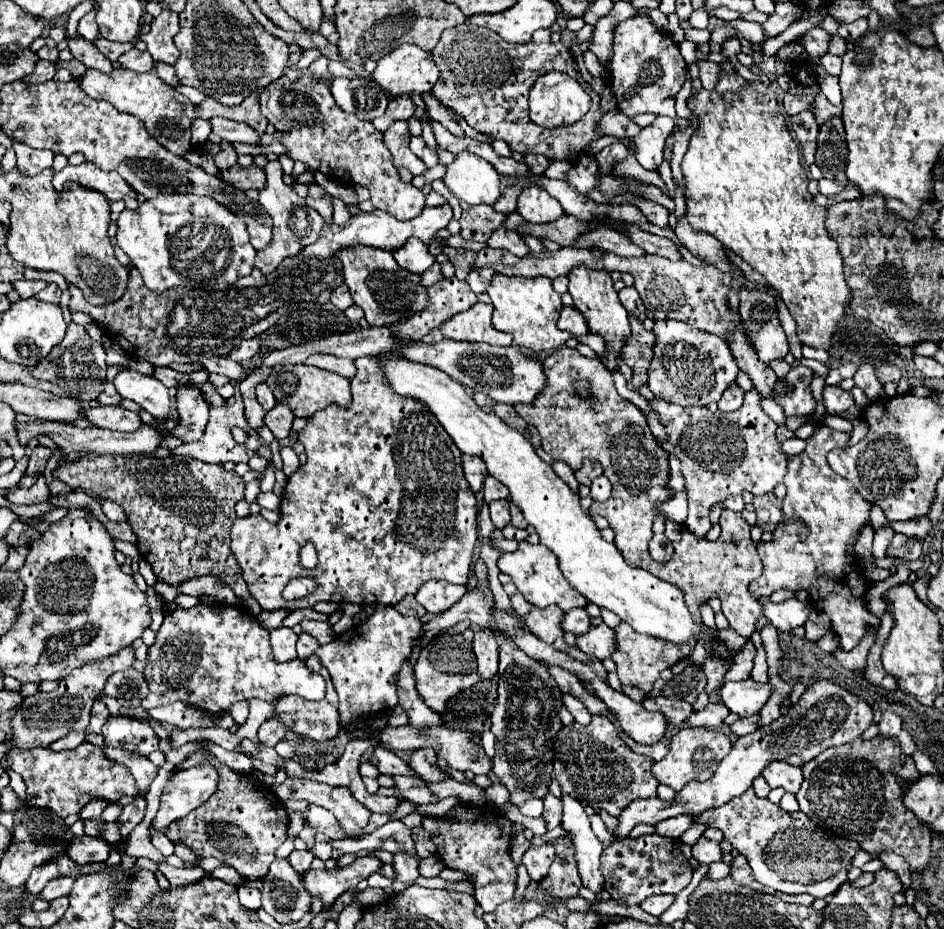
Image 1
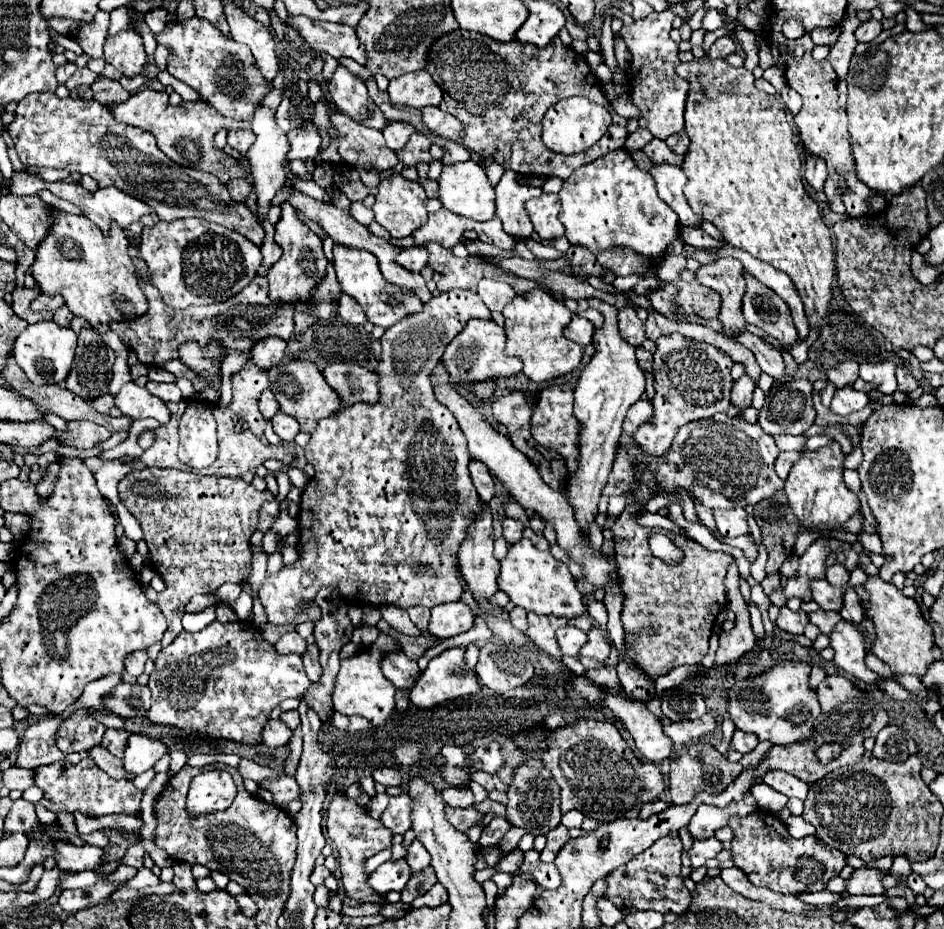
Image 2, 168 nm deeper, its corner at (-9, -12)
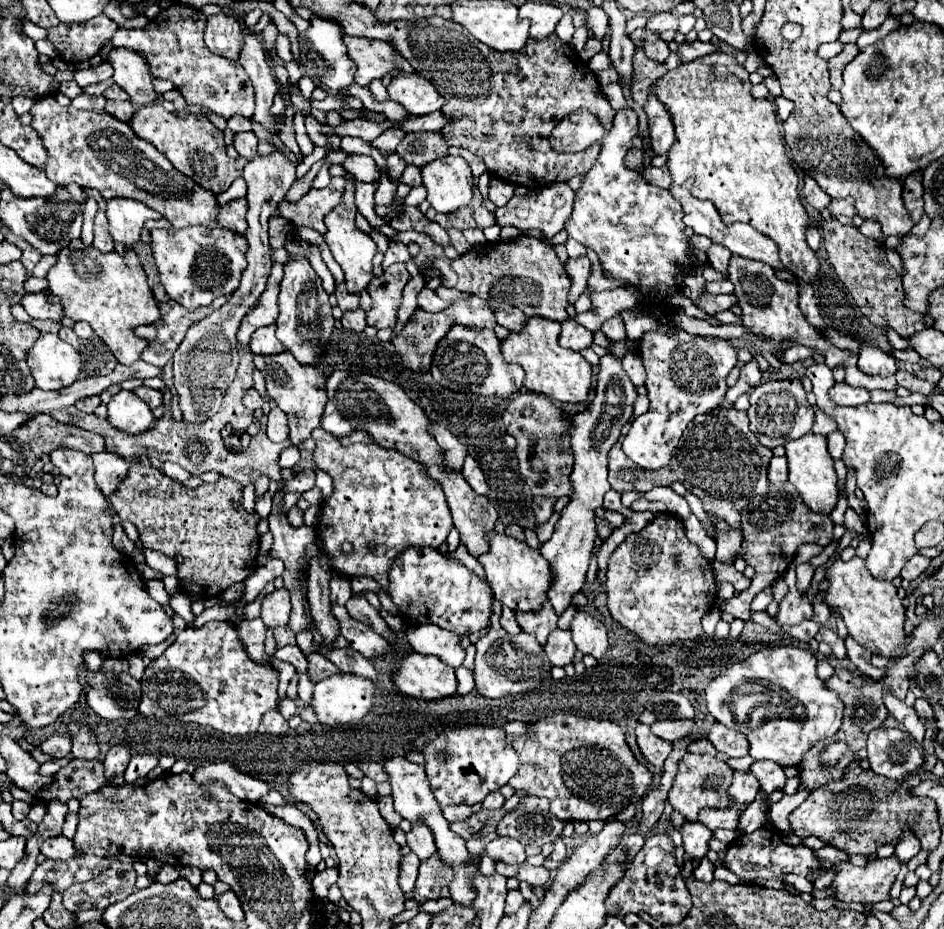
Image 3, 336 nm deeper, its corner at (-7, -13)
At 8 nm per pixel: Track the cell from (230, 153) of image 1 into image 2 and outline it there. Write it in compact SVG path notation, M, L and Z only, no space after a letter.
M232 179L232 183L226 185L230 191L232 201L236 203L244 203L248 199L248 195L252 193L252 185L246 179Z

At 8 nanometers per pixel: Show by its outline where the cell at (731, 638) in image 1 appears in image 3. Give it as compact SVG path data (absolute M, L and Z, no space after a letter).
M718 520L718 528L720 528L720 536L716 540L718 544L718 552L716 552L716 560L722 564L732 566L736 554L740 552L740 542L742 542L742 532L740 530L732 530L724 520Z

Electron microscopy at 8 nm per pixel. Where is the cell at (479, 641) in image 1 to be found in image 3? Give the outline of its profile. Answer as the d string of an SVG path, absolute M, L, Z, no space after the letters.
M496 622L490 632L476 642L476 664L474 664L474 682L478 694L486 698L504 698L510 694L520 694L536 690L542 680L550 680L552 664L546 660L544 648L524 632L510 636Z

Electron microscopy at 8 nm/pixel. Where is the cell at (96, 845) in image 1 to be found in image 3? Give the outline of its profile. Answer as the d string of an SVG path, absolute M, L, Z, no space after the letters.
M56 836L56 838L50 838L50 840L44 840L42 842L42 854L46 858L52 858L52 860L72 860L74 856L80 856L78 848L74 848L74 842L68 840L66 836Z

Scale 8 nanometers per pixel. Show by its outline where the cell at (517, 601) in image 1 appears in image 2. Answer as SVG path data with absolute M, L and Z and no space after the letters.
M514 607L514 609L510 611L510 623L512 623L514 629L518 629L518 631L526 631L526 629L528 629L526 611L520 609L520 607Z

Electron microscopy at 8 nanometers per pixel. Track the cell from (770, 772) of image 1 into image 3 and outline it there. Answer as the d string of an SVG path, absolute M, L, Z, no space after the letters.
M758 760L750 766L750 770L754 772L754 776L758 776L760 788L770 794L774 790L782 790L786 784L786 774L782 770L780 764L774 764L770 760Z

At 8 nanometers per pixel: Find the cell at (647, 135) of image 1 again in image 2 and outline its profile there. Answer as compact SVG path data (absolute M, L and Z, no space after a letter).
M654 165L650 169L650 175L656 181L656 189L658 189L658 197L664 199L664 203L668 203L680 217L680 225L684 227L692 227L698 229L700 223L704 221L702 215L696 215L688 203L688 199L684 197L684 185L688 181L688 177L684 175L684 171L680 167L674 165Z

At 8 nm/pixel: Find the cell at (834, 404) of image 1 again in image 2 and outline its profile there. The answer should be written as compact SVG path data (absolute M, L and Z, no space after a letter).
M846 385L842 389L836 389L834 397L832 397L832 405L830 411L836 415L848 415L852 411L858 411L862 407L866 407L870 403L870 397L866 393L854 391L852 385Z

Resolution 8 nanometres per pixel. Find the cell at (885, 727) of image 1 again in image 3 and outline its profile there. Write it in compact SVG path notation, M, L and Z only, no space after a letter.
M884 726L868 736L868 762L874 772L892 780L898 780L924 764L922 754L908 732Z

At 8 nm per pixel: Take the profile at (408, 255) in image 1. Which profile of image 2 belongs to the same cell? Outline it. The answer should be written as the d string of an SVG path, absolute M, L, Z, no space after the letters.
M410 247L410 249L402 249L400 255L396 257L396 263L406 267L408 271L422 271L428 263L428 251L424 251L424 247Z

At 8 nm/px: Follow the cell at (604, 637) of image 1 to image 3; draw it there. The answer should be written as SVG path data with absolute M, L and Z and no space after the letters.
M580 610L572 620L572 640L582 654L602 658L608 650L608 634L600 620Z

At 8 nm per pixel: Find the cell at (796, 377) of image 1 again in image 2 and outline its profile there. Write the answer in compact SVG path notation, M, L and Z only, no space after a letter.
M792 379L780 383L766 393L766 403L758 413L758 425L766 435L804 435L814 423L816 409L812 405L812 383Z

